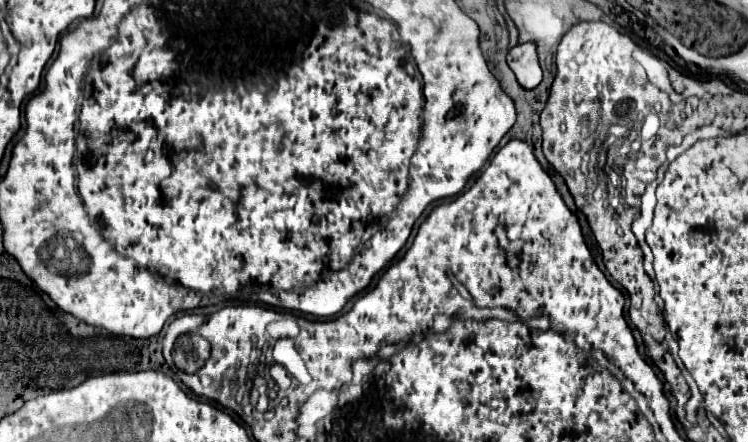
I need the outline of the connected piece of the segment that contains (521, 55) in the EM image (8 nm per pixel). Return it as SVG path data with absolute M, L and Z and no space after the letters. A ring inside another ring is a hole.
M533 42L517 44L515 48L511 48L507 54L507 64L515 72L517 82L527 90L533 90L543 78L543 70L539 66L539 56L537 56L537 46Z

